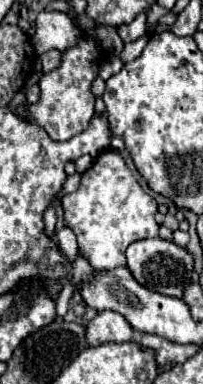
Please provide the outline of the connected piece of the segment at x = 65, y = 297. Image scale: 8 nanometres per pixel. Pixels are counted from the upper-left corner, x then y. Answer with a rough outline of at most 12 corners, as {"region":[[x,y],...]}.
{"region":[[68,287],[56,301],[56,315],[64,317],[74,289]]}

